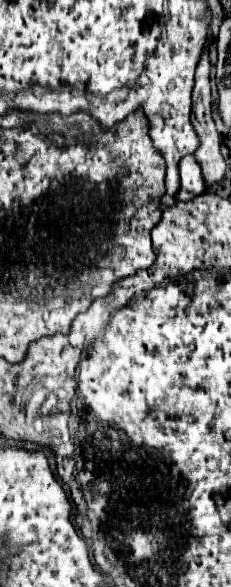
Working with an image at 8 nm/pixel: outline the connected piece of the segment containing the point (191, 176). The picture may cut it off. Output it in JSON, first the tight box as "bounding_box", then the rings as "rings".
{"bounding_box":[175,156,205,200],"rings":[[[185,156],[179,162],[179,174],[181,174],[181,188],[175,194],[177,200],[191,200],[199,196],[205,190],[205,180],[201,176],[201,168],[195,162],[193,156]]]}

